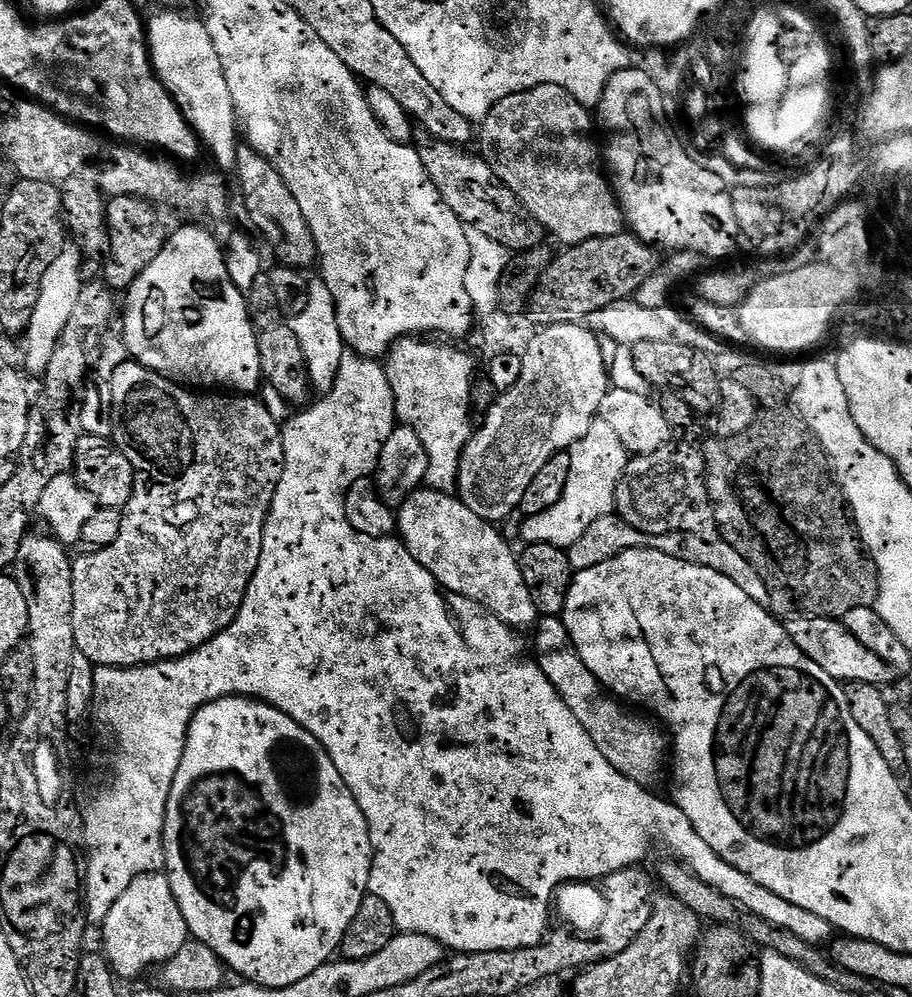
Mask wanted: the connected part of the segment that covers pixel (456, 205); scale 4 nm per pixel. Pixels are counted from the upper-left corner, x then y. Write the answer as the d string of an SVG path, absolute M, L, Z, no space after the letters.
M423 130L415 133L414 144L422 158L422 166L426 166L426 174L430 174L438 194L442 194L446 206L450 206L450 210L454 210L454 214L458 214L467 227L482 230L486 238L494 238L498 246L508 249L512 254L541 247L545 243L544 227L497 178L483 155L471 156L461 145L444 144L432 139Z

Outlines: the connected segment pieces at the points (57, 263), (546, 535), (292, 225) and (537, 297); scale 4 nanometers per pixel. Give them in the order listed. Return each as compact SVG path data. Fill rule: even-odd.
M66 246L58 258L54 258L50 270L46 270L46 278L42 278L42 290L38 294L38 306L34 306L30 326L22 337L24 343L24 364L36 375L43 377L46 366L50 366L50 358L54 358L54 346L58 346L58 338L62 338L62 330L66 330L66 322L74 305L78 302L78 294L82 287L82 257L80 249Z
M597 418L582 434L582 438L570 449L570 479L566 481L566 494L558 498L558 503L550 506L537 516L527 517L523 521L520 532L524 535L523 543L549 544L567 549L586 534L592 523L598 518L613 515L616 510L616 491L618 482L626 470L630 454L626 446L618 439L618 434L606 421Z
M246 142L236 149L234 173L240 179L240 192L244 195L244 208L252 219L252 224L264 235L270 251L276 255L275 263L286 268L308 270L317 263L314 234L298 207L294 194L290 194L290 186L278 174L276 167L262 154L258 154Z
M627 231L619 232L610 238L590 238L581 244L574 244L563 249L564 253L553 259L552 265L542 274L536 289L532 291L532 297L528 300L527 315L532 315L536 326L549 324L579 324L595 317L598 310L610 306L615 300L626 300L635 297L638 286L650 278L658 267L656 260L657 249L651 244L643 244L636 236Z

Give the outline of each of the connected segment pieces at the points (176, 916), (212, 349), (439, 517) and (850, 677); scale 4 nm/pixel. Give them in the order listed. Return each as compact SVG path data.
M163 871L147 872L134 878L134 882L126 886L126 894L114 902L114 910L102 917L102 924L105 938L112 943L112 971L121 981L132 980L147 968L163 966L190 939L186 918L182 918L178 898L174 898L174 890L170 890L170 882Z
M180 228L169 235L166 246L150 266L141 276L132 283L131 288L127 289L128 309L124 312L124 330L122 337L128 347L128 355L135 360L137 364L146 366L151 372L159 372L168 379L179 382L184 386L195 386L200 390L227 390L232 394L256 394L261 391L262 381L264 380L264 371L260 365L260 351L258 350L258 332L252 327L252 319L248 317L248 302L245 293L230 282L230 274L226 270L224 261L224 250L221 241L215 240L204 228Z
M421 486L406 497L398 506L396 512L396 526L399 539L406 546L406 550L440 583L445 593L453 592L465 596L480 605L485 612L497 616L503 624L510 628L523 630L531 629L538 619L534 602L530 598L530 590L522 578L522 570L517 553L512 553L510 545L504 541L497 525L490 520L478 518L470 506L460 501L459 495L450 492L441 492L438 488Z
M794 616L785 619L783 625L794 646L798 646L798 650L802 650L802 654L806 654L810 662L815 662L820 669L826 670L826 674L830 674L830 678L840 681L845 686L849 684L885 686L884 684L894 679L892 668L886 666L886 662L882 662L878 654L866 650L866 646L862 646L862 642L858 642L858 638L854 638L854 634L850 634L850 630L846 630L844 623L839 620L817 616Z

